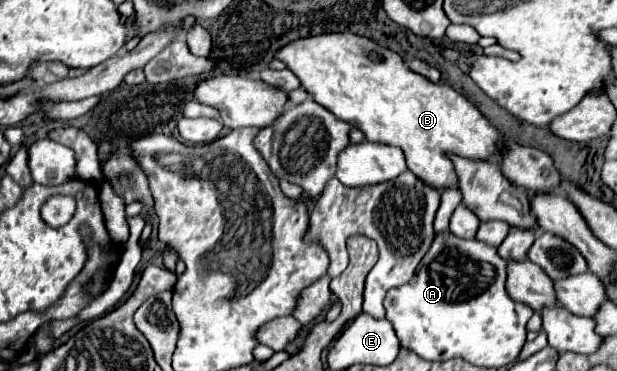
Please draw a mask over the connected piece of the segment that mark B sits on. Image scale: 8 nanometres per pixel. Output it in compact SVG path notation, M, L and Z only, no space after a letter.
M350 32L298 38L298 42L290 42L290 46L278 50L276 60L282 60L298 76L302 88L314 98L314 102L334 112L338 120L350 122L350 126L362 130L370 142L402 148L408 158L408 170L428 186L438 190L446 186L456 188L456 172L452 162L446 158L448 152L474 160L494 160L496 156L496 144L500 142L498 138L502 138L502 134L490 126L490 122L482 118L482 114L460 92L448 84L434 84L428 78L412 72L404 64L402 56L394 54L394 50L378 46L376 42L370 42L368 38Z

